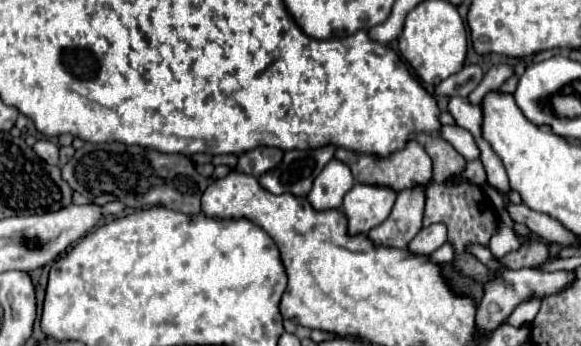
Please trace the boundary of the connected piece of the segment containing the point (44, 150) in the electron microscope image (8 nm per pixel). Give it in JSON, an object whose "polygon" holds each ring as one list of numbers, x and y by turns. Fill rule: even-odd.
{"polygon":[[37,140,33,150,37,152,37,156,41,156,47,164,57,164,59,162,59,146,51,140]]}

